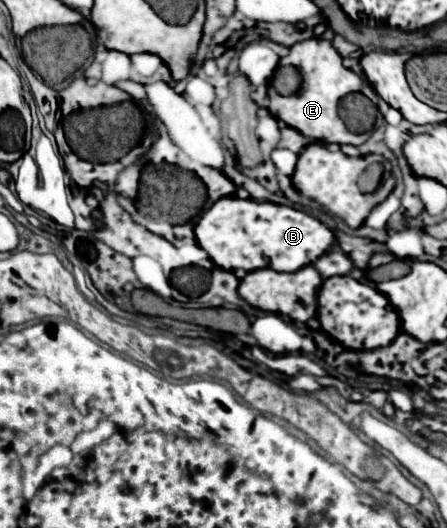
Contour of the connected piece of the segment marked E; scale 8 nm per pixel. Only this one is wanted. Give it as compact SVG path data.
M306 39L300 43L294 43L290 47L290 53L280 59L280 65L294 65L300 69L304 77L304 85L300 93L294 93L290 97L278 95L273 87L268 89L268 111L284 121L288 127L296 129L304 137L326 141L326 143L336 143L336 145L362 145L366 137L358 137L356 133L350 133L342 119L338 117L338 101L348 95L348 93L366 93L370 99L380 99L374 89L368 85L366 79L356 75L354 71L346 69L342 65L342 57L338 51L332 47L330 41L326 39Z

